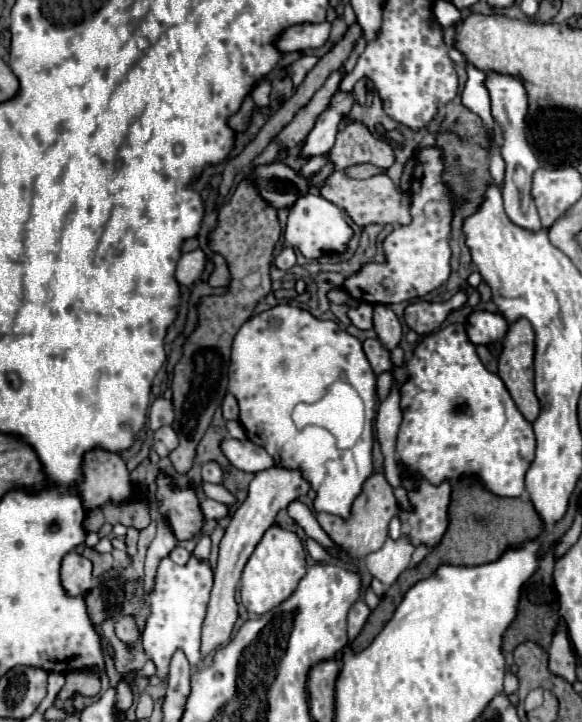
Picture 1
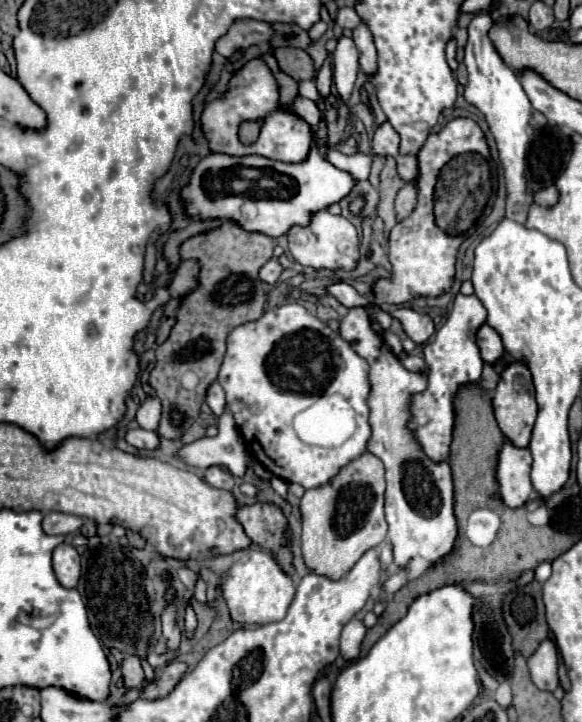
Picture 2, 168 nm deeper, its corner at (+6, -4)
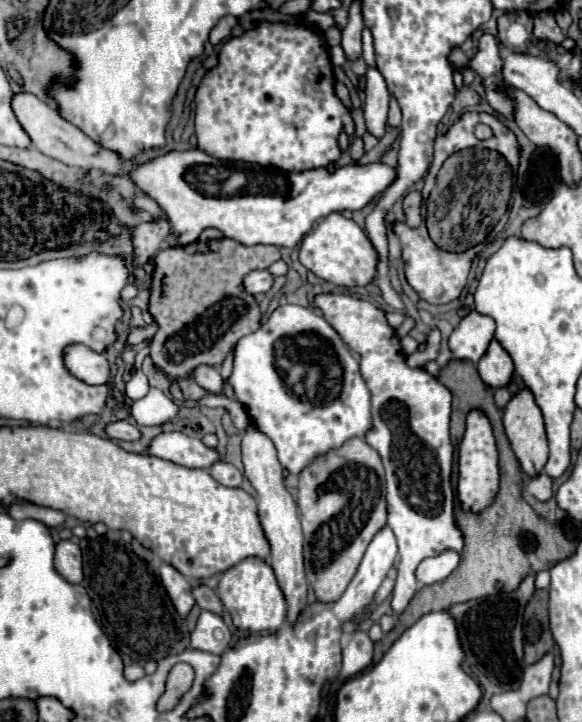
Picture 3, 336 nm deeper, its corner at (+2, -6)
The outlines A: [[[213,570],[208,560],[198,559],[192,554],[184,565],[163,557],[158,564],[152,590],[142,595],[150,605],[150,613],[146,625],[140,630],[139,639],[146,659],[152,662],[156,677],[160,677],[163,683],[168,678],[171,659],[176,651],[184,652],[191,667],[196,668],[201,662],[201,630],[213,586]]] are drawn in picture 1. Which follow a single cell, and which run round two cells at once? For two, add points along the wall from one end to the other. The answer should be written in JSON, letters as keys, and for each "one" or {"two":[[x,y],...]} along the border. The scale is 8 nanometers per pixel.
{"A":"one"}

